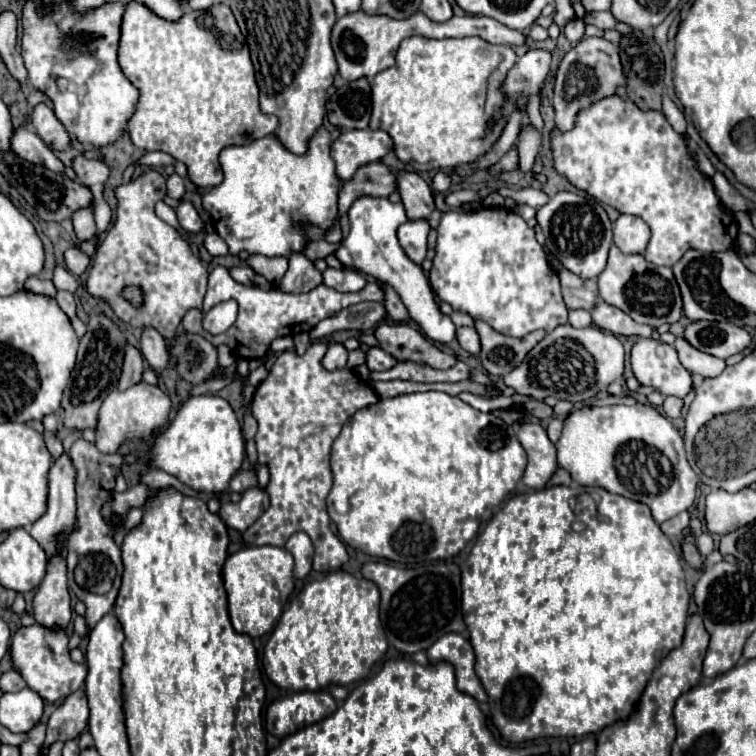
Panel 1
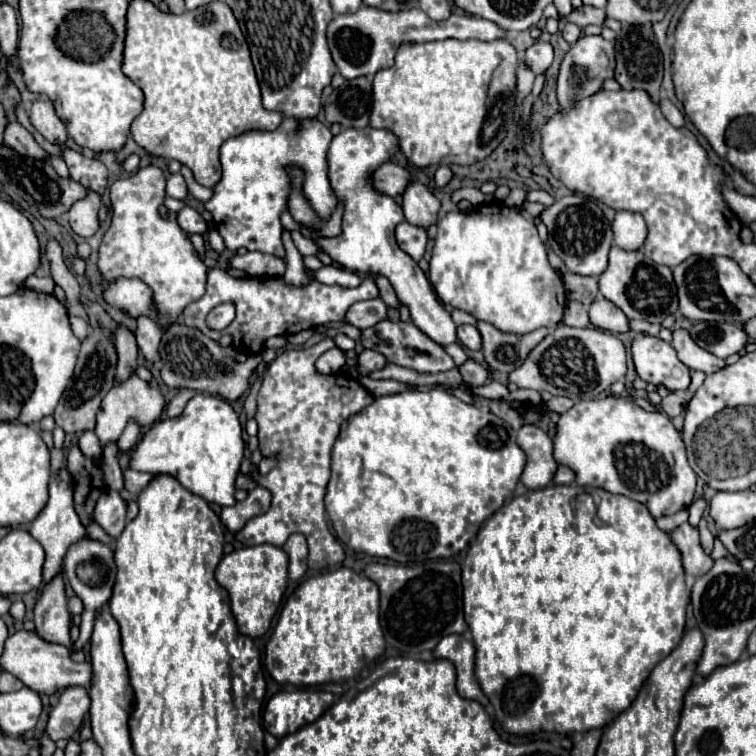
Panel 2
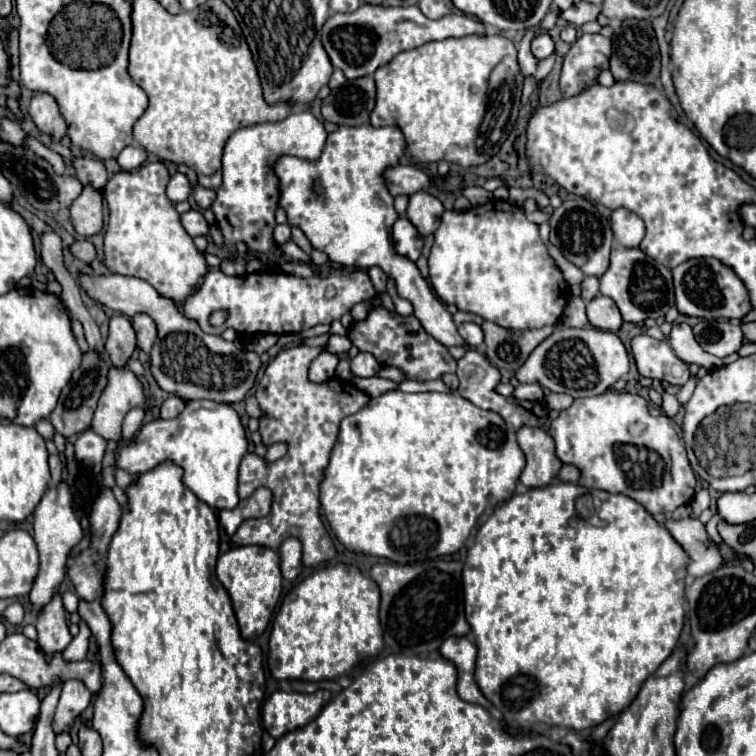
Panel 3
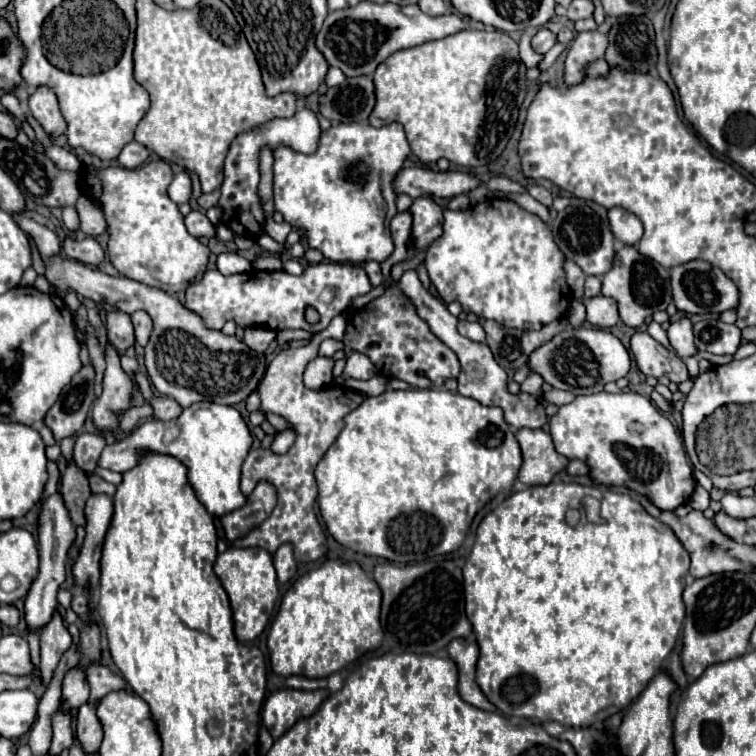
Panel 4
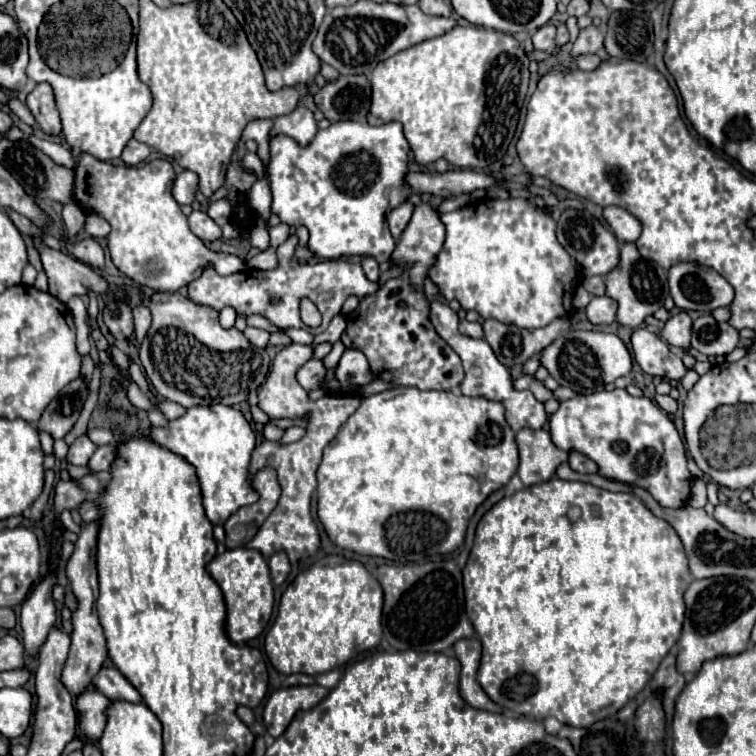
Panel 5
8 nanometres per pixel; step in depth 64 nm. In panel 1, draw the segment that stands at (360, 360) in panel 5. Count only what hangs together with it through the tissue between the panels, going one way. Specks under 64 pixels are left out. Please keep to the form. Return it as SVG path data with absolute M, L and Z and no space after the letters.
M370 348L368 350L368 360L366 360L366 366L370 370L390 370L392 366L396 366L396 358L388 352L384 352L382 348Z

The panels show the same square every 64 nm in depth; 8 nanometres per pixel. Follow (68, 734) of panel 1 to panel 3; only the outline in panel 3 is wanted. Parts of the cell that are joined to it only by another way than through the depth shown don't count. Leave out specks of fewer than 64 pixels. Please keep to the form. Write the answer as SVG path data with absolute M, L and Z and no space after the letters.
M78 680L64 682L60 702L58 702L58 708L56 708L56 714L54 714L54 720L52 720L54 732L56 734L70 732L74 722L88 708L90 700L92 700L92 694L88 692L88 688L84 684L80 684Z

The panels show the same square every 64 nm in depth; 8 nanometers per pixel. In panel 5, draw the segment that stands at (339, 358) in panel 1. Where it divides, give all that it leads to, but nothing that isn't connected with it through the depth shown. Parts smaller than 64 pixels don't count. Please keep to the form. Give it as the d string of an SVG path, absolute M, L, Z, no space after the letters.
M316 358L308 360L304 364L304 368L300 368L300 372L298 372L298 380L300 380L300 384L308 392L322 388L324 386L324 380L326 380L326 366L324 366L324 362L322 360L316 360Z

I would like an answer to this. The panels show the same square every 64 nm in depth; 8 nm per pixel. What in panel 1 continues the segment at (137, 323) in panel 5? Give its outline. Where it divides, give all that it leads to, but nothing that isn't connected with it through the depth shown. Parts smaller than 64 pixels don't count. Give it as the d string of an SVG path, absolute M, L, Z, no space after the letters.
M144 328L142 334L142 356L156 370L166 370L170 364L170 352L164 338L154 328Z

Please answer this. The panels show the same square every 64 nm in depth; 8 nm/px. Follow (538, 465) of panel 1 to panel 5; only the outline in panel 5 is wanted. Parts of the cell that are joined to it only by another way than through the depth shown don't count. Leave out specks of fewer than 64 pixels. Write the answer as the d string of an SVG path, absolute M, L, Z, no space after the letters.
M524 428L516 434L516 442L520 450L518 476L524 486L548 482L556 468L568 460L568 454L552 444L548 430Z

